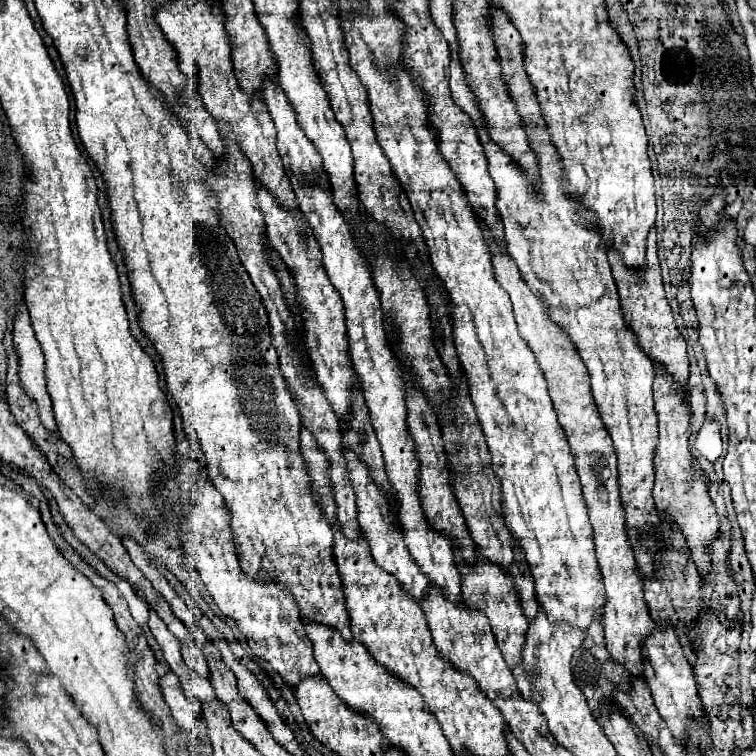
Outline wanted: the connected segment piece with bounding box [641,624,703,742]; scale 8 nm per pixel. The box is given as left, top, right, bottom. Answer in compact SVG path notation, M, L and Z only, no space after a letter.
M655 624L653 634L645 636L645 642L641 642L641 652L643 652L643 668L645 668L645 680L651 688L655 706L663 720L667 722L671 734L683 742L685 738L685 726L689 718L697 716L701 718L701 700L697 696L697 684L693 678L693 666L687 654L683 652L683 646L673 632L673 628L661 630L661 624Z

